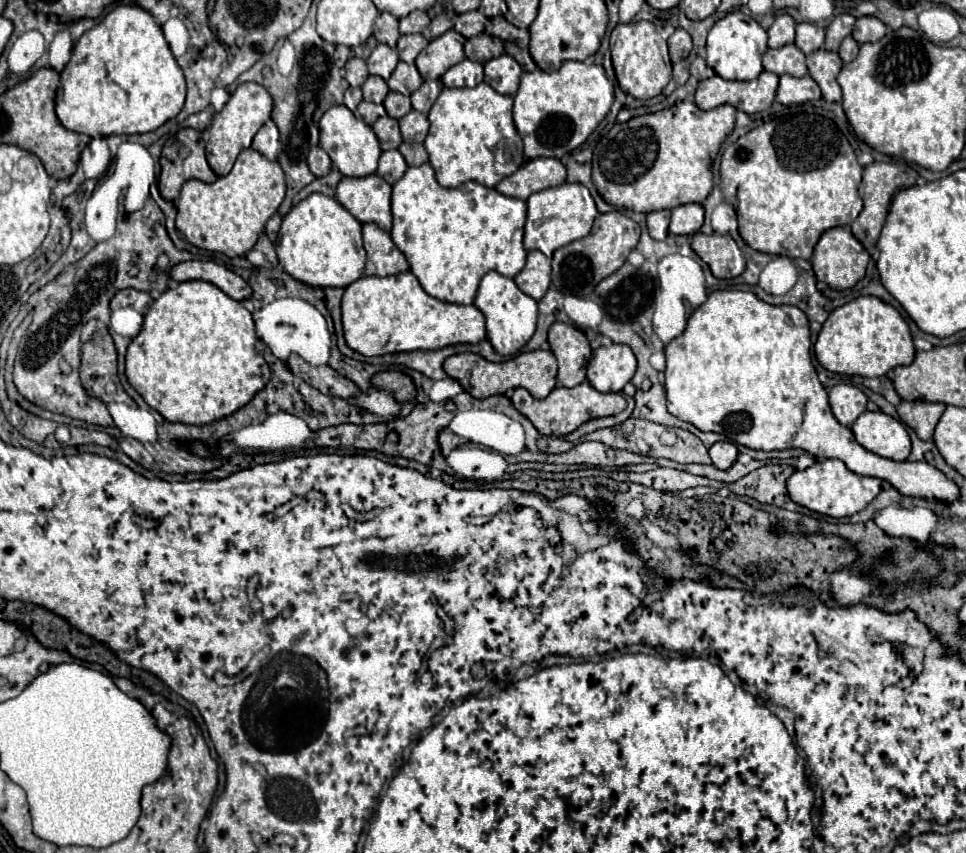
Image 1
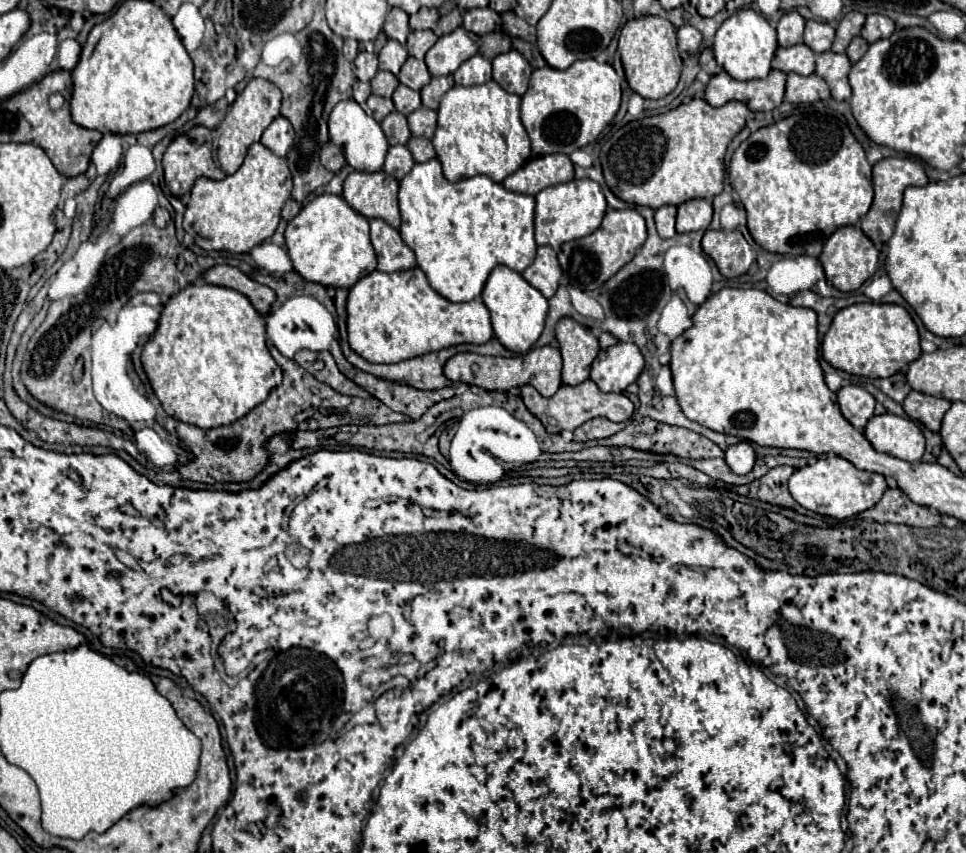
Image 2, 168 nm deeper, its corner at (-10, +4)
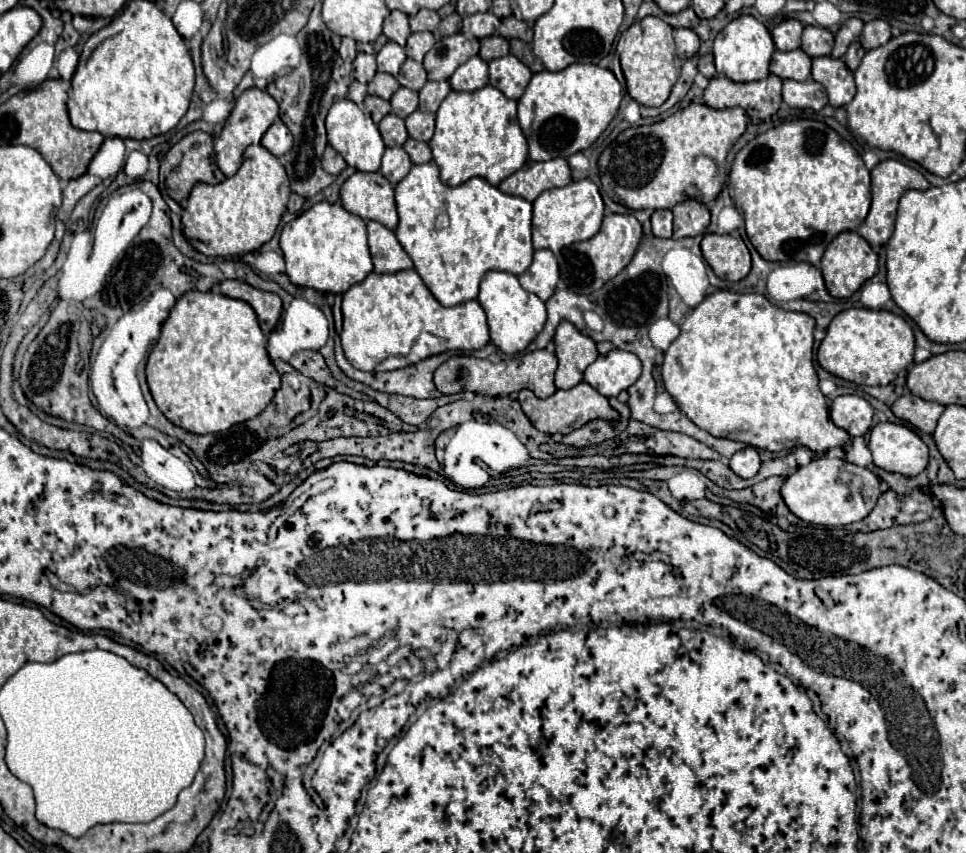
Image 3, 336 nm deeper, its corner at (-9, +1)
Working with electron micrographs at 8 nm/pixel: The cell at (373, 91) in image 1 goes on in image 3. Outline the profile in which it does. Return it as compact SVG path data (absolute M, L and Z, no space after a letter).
M377 72L375 78L369 82L369 94L379 96L383 100L389 100L397 88L399 88L399 82L385 72Z

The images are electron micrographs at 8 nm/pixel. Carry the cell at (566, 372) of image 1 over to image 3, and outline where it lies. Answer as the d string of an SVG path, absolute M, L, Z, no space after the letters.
M561 322L555 332L555 356L559 368L555 372L555 386L569 390L583 382L585 368L599 356L595 342L581 334L573 324Z

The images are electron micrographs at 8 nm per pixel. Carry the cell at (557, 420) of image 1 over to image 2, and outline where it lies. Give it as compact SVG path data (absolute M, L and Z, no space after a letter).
M584 381L576 387L562 385L548 399L542 397L532 385L524 385L520 397L522 397L524 405L528 407L528 411L534 413L534 417L538 417L542 421L542 425L548 433L560 433L564 429L574 431L576 427L580 427L582 423L586 423L588 419L594 419L594 417L606 417L614 423L622 423L622 421L628 421L632 417L632 411L634 411L632 401L624 393L604 393L594 385L594 381Z

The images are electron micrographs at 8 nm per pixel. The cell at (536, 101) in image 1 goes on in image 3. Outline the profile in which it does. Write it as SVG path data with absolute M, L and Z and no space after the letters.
M571 64L565 70L549 72L543 70L533 74L529 88L519 98L519 124L529 142L529 158L531 160L551 160L551 158L569 158L575 152L589 148L609 126L613 116L617 114L624 91L615 78L615 74L597 64Z

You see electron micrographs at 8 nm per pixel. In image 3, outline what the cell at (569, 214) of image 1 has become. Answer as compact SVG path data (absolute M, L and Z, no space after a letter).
M589 180L571 182L563 188L551 188L533 202L533 246L559 252L563 246L583 242L599 232L603 220L603 199L599 188Z

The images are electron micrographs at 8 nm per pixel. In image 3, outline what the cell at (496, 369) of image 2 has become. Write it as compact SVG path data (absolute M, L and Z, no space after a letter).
M535 350L501 362L491 362L471 356L453 356L437 368L435 386L441 394L459 394L469 390L483 396L509 396L513 392L527 388L533 390L535 396L539 398L549 398L557 390L553 382L555 370L557 370L557 358L549 350Z

